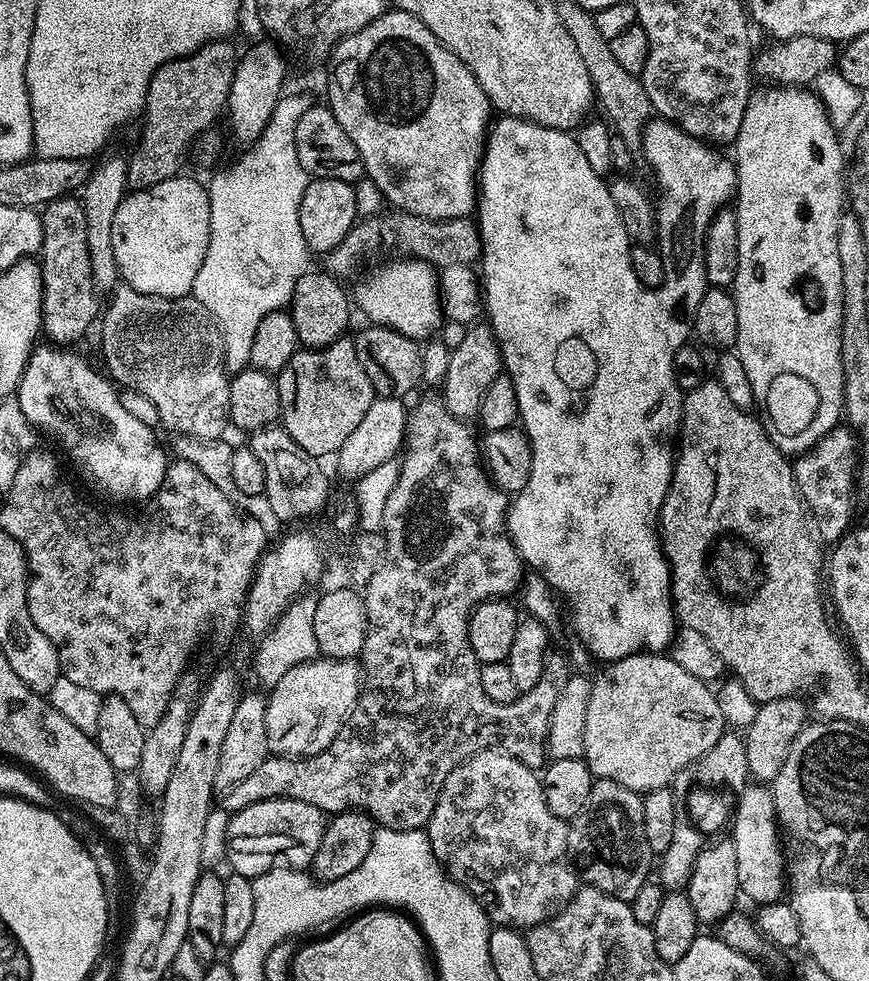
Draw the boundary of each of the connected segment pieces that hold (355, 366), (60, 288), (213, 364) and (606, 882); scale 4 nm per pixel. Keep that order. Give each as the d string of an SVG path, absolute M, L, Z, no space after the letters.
M352 338L335 340L325 348L301 347L276 376L276 385L282 426L302 450L317 458L339 453L342 442L366 418L366 410L370 410L374 399L370 378L362 370L356 341Z
M75 195L61 196L43 205L42 219L44 245L39 250L38 260L44 283L42 332L53 345L72 346L75 340L83 341L86 328L102 312L101 293L92 277L90 250L86 244L84 205Z
M120 286L111 293L112 301L107 301L103 309L102 317L102 340L99 345L99 351L104 351L104 364L107 375L121 389L131 389L137 395L143 397L149 405L156 407L156 412L160 415L160 420L168 428L173 428L172 432L181 436L191 436L194 439L202 441L217 441L225 435L224 424L229 423L228 419L228 381L230 379L229 369L224 366L224 338L220 334L220 326L213 320L212 316L191 294L186 296L155 296L154 294L142 294L138 290L127 286Z
M593 779L590 798L586 806L568 824L568 850L570 859L591 887L619 900L631 901L654 872L654 853L648 844L644 829L644 796L613 780Z

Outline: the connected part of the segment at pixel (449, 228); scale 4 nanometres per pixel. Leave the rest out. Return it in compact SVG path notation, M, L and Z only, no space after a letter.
M399 210L389 213L388 217L377 214L357 219L356 225L350 230L350 234L346 234L343 242L333 252L327 253L327 271L337 278L345 278L355 270L359 256L368 256L387 244L397 244L404 251L401 253L405 257L425 260L437 270L459 264L472 266L482 255L480 229L475 219L459 216L453 220L431 220Z

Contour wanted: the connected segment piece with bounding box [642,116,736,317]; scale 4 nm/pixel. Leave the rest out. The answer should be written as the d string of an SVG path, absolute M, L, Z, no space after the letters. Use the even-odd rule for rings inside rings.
M653 117L642 129L644 136L644 156L654 168L656 180L660 186L660 198L657 197L657 233L658 246L664 259L664 280L656 288L652 288L652 296L660 296L660 300L668 300L672 304L672 312L683 314L689 312L695 316L703 295L709 290L708 275L705 272L704 236L710 222L721 211L723 204L733 197L736 186L735 163L722 156L719 149L700 141L684 132L672 121L664 117Z

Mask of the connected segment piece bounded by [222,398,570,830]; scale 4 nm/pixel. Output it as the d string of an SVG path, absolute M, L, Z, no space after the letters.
M440 398L424 400L416 409L411 409L406 429L406 451L403 453L404 460L402 459L400 464L400 477L394 490L390 490L390 498L386 498L386 510L382 525L382 535L386 542L385 560L382 562L382 566L378 567L374 576L370 578L370 582L362 588L366 618L368 619L368 633L358 657L358 663L362 669L362 687L358 702L348 715L348 720L342 726L342 730L338 730L338 738L334 738L334 742L330 742L330 746L326 746L326 750L322 750L317 756L298 756L295 758L269 755L268 760L262 762L262 766L258 766L258 770L254 770L248 778L242 778L242 782L238 782L229 792L223 793L222 807L228 813L241 812L243 808L254 806L254 802L259 800L283 798L285 800L301 800L310 806L318 806L318 810L325 814L363 810L376 821L377 825L385 828L423 829L427 825L428 819L434 814L434 806L436 805L434 790L439 790L444 785L450 770L458 767L463 760L469 760L475 752L485 752L488 748L495 748L501 752L508 752L518 762L525 764L527 768L540 770L545 767L548 723L550 722L550 714L554 710L554 702L558 698L556 680L560 680L560 676L569 676L570 666L564 660L549 659L547 664L551 666L552 672L548 672L548 680L540 680L538 686L534 686L528 692L521 692L520 697L509 704L491 701L483 692L481 663L474 654L473 647L470 646L468 618L473 609L482 601L505 597L516 585L519 587L524 576L524 563L507 533L509 497L492 483L489 473L482 463L481 445L478 440L472 437L472 432L468 427L469 425L465 421L449 414L443 399Z

